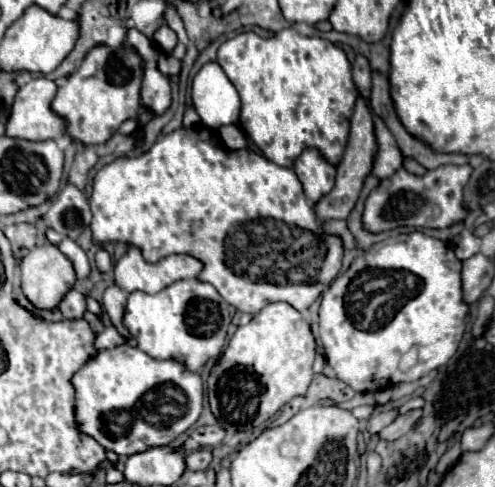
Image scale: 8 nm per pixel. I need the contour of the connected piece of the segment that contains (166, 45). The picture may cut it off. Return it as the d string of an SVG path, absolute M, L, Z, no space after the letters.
M162 25L162 27L154 33L154 43L156 43L164 53L172 53L172 49L176 47L176 33L174 33L170 27Z

